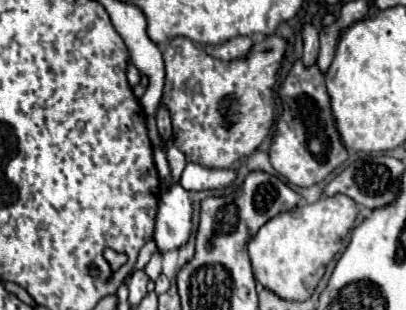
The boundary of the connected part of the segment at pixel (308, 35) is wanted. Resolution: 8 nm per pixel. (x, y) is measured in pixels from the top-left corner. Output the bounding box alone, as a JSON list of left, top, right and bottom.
[302,23,318,65]

